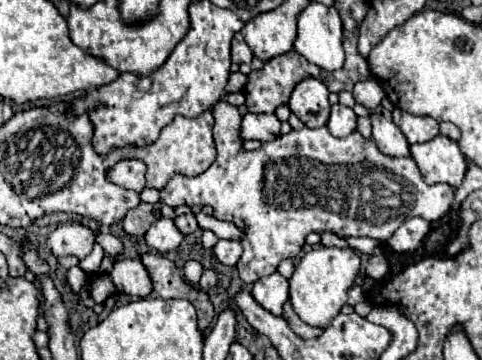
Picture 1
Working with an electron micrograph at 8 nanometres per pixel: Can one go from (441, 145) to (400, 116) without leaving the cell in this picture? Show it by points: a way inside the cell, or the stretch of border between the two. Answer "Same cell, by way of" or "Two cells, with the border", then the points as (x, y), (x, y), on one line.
Two cells, with the border (411, 145), (422, 142), (428, 142), (428, 140), (432, 140), (432, 138), (438, 136), (440, 132)

